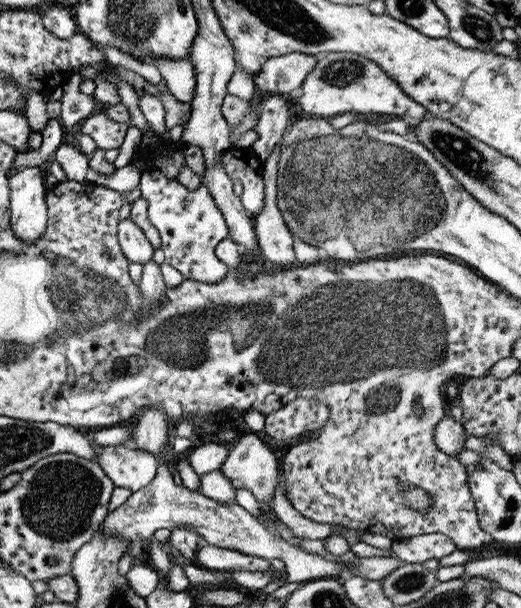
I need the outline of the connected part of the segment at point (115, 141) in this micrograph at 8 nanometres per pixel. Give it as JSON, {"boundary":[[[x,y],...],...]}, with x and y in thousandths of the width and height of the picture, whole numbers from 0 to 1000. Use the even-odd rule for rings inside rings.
{"boundary":[[[200,184],[173,189],[154,204],[154,219],[173,224],[190,247],[226,245],[242,217],[242,201],[219,201]]]}

